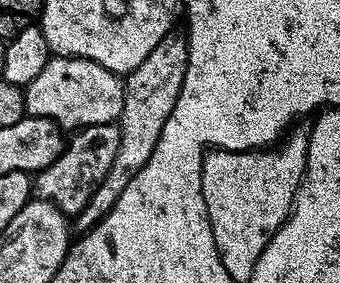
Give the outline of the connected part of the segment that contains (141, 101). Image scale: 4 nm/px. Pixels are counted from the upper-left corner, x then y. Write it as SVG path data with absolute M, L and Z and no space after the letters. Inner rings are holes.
M169 33L160 43L150 49L150 55L124 79L124 100L122 113L118 120L120 140L118 151L114 153L114 163L102 177L102 181L94 189L88 199L87 207L75 216L74 223L80 229L96 226L110 209L122 197L122 189L130 185L130 181L150 161L150 153L154 153L154 145L158 145L158 137L162 137L162 125L166 125L166 117L170 117L170 109L174 109L174 101L178 101L178 93L182 89L182 81L186 73L188 60L188 44L176 33Z

